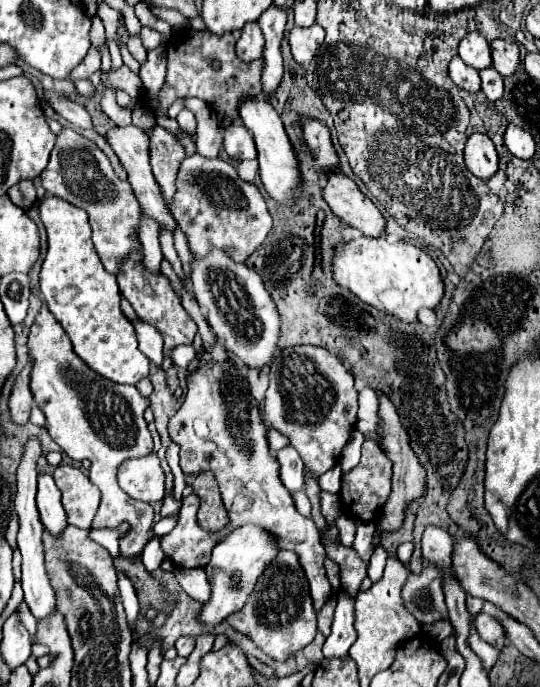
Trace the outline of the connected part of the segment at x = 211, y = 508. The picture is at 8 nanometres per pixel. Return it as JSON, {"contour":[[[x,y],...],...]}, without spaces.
{"contour":[[[210,471],[204,473],[184,473],[186,485],[192,485],[194,493],[200,497],[198,509],[198,523],[208,533],[218,533],[228,525],[228,511],[220,499],[220,491],[216,479]]]}

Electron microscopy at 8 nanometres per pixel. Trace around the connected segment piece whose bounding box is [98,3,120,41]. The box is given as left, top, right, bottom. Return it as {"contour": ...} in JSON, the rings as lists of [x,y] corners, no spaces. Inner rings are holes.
{"contour":[[[102,3],[102,5],[98,7],[98,15],[100,15],[100,17],[102,17],[102,21],[104,21],[104,27],[106,27],[106,37],[110,37],[110,39],[116,39],[116,41],[118,41],[116,27],[118,27],[118,17],[120,17],[120,13],[118,13],[116,9],[108,7],[106,3]]]}

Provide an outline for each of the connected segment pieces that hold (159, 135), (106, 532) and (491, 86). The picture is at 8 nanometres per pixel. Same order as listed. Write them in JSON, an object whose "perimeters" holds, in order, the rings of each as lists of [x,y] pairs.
{"perimeters":[[[[154,127],[154,131],[150,133],[150,163],[156,175],[156,181],[160,183],[160,189],[166,204],[170,208],[170,201],[174,196],[174,189],[170,187],[170,181],[174,181],[174,165],[178,165],[186,151],[182,147],[182,143],[174,141],[174,137],[170,137],[170,133],[162,127]]],[[[127,523],[121,524],[119,527],[110,529],[110,527],[100,527],[100,529],[90,529],[90,539],[100,543],[104,549],[108,549],[108,553],[118,559],[120,557],[120,549],[118,549],[118,541],[124,535],[130,526]]],[[[488,67],[488,69],[480,71],[480,77],[482,77],[482,93],[486,95],[486,99],[498,101],[500,95],[504,93],[504,83],[502,83],[500,73],[496,69]]]]}

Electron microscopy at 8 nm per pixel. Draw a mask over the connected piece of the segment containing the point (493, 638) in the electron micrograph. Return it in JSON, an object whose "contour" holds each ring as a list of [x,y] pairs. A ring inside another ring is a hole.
{"contour":[[[480,613],[474,617],[474,623],[476,623],[476,629],[478,629],[478,635],[480,639],[484,639],[486,643],[494,645],[496,649],[502,649],[504,643],[506,643],[506,637],[504,637],[504,627],[500,623],[496,623],[496,619],[488,613]]]}

